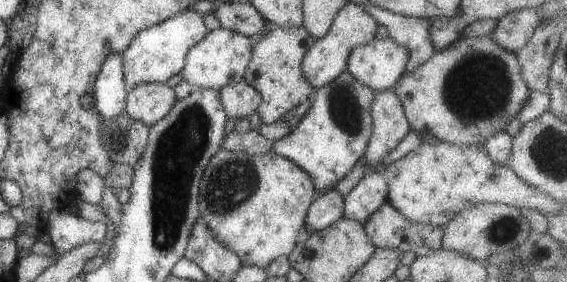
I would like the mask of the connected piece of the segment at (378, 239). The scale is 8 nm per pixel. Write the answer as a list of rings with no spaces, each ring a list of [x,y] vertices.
[[[385,202],[365,223],[365,231],[375,248],[391,248],[415,253],[416,257],[441,249],[443,228],[411,223]]]

